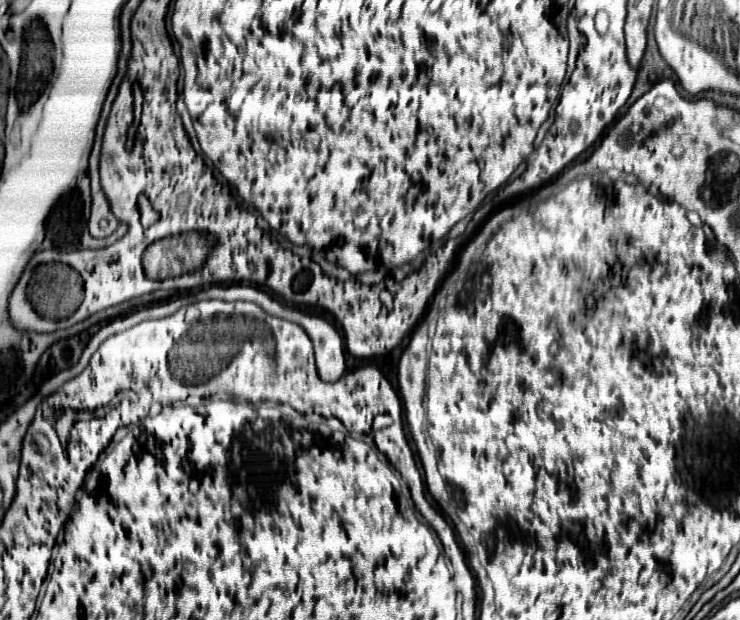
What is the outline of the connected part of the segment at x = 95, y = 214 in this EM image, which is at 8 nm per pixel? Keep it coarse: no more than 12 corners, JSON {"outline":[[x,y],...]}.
{"outline":[[100,121],[90,155],[92,215],[90,233],[98,239],[116,231],[106,195],[102,193],[98,161],[104,125]]}

